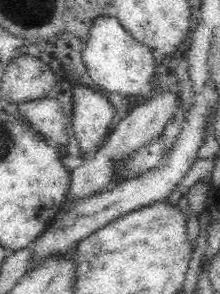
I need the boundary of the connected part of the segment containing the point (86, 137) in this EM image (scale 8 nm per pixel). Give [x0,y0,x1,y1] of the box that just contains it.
[72,82,115,156]

